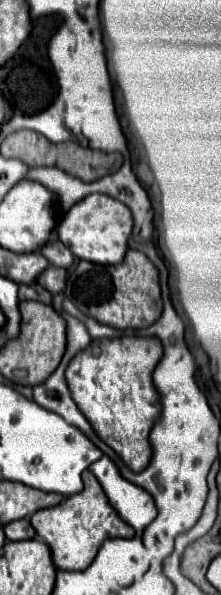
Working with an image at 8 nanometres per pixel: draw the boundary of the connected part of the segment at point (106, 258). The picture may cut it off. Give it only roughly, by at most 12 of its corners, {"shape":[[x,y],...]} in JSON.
{"shape":[[93,193],[65,213],[57,237],[77,259],[121,263],[129,207]]}

